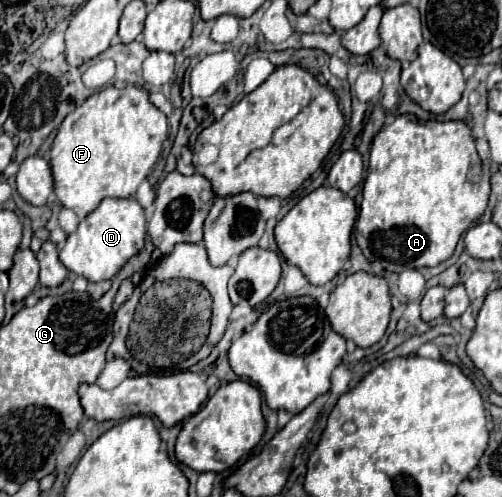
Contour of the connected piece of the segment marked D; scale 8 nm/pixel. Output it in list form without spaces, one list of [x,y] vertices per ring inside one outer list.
[[[106,198],[92,214],[88,214],[74,234],[68,236],[60,250],[62,264],[88,282],[114,278],[120,268],[144,248],[146,218],[144,208],[134,198]]]

